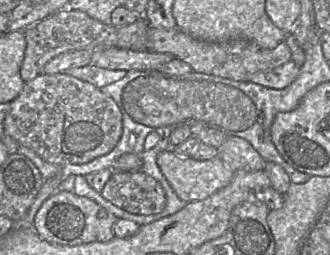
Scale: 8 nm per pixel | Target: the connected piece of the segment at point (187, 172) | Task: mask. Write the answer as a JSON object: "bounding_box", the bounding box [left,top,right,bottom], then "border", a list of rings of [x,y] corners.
{"bounding_box":[156,150,235,203],"border":[[[165,150],[157,155],[156,163],[178,197],[187,203],[204,200],[228,186],[235,174],[219,156],[197,161]]]}

